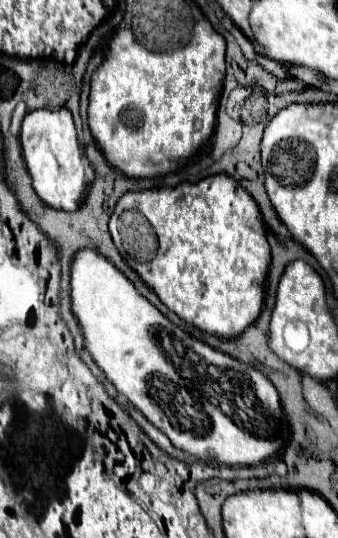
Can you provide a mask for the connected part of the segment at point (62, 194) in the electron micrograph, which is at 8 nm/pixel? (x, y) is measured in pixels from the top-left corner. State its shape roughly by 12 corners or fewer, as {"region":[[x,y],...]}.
{"region":[[70,110],[28,112],[20,142],[36,194],[78,210],[94,168]]}

